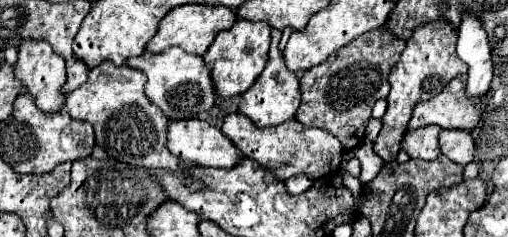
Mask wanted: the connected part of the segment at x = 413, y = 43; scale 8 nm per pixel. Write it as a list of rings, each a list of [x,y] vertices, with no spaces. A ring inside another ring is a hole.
[[[440,19],[438,23],[414,27],[414,33],[406,43],[406,49],[402,51],[400,61],[394,65],[394,71],[390,73],[388,81],[392,89],[388,95],[388,109],[382,117],[382,129],[374,141],[374,153],[380,155],[386,163],[396,159],[416,103],[424,99],[432,99],[450,83],[450,79],[468,71],[466,63],[456,55],[456,47],[454,47],[456,35],[458,31],[450,27],[450,23],[444,23],[444,19]],[[458,65],[460,65],[460,71],[458,71]]]

